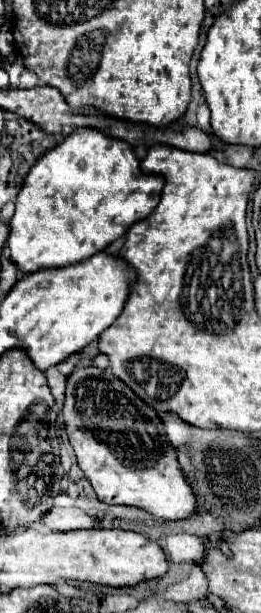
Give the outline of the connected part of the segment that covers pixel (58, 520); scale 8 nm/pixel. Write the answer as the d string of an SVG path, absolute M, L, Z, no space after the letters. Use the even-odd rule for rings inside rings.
M51 509L41 521L43 527L49 527L51 531L73 531L73 529L89 529L93 527L93 519L81 511L81 509Z

